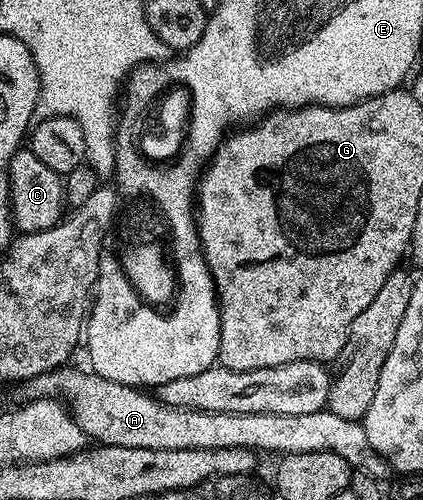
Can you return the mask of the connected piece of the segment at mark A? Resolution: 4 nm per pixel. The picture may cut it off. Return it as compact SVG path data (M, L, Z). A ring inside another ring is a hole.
M61 368L45 374L34 376L29 382L23 383L24 398L54 398L65 403L72 412L72 418L82 428L87 439L101 446L121 446L122 448L154 448L155 450L181 450L194 448L246 448L263 452L269 450L275 456L301 454L302 452L334 452L334 456L342 456L346 464L357 471L369 474L381 480L390 474L388 461L374 448L370 448L370 440L366 440L366 432L360 422L342 420L342 416L334 416L330 409L305 414L267 414L266 412L202 412L190 408L174 408L160 401L159 397L150 395L143 389L134 386L123 386L117 382L106 380L87 369L68 370Z

